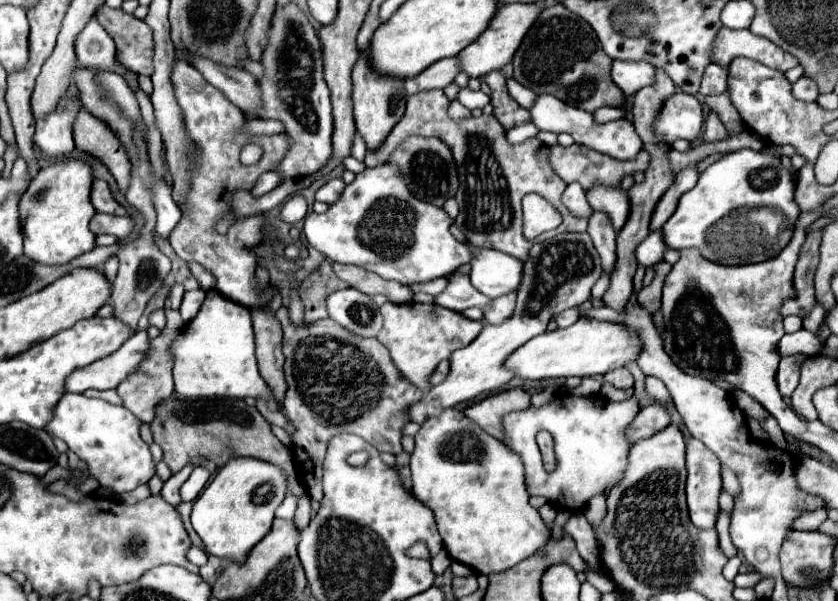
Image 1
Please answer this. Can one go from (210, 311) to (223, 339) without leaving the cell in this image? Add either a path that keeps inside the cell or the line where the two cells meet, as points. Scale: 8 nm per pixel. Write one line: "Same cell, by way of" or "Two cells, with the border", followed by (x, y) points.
Same cell, by way of (221, 325)

